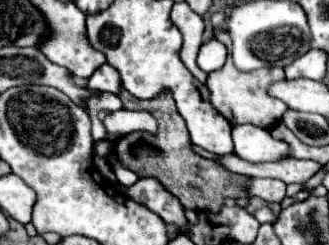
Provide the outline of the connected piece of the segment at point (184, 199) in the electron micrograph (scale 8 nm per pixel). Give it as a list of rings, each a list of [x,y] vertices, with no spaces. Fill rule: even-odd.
[[[121,85],[121,95],[119,99],[123,101],[125,109],[133,109],[133,111],[147,111],[157,119],[157,125],[161,129],[161,145],[149,145],[149,143],[139,143],[137,147],[131,147],[129,159],[121,159],[119,161],[135,171],[139,177],[155,177],[163,183],[163,187],[167,191],[171,191],[173,195],[179,197],[179,201],[183,203],[185,209],[191,211],[211,211],[211,213],[219,213],[223,207],[223,201],[227,197],[233,199],[241,199],[241,197],[249,197],[249,191],[245,189],[245,183],[251,181],[251,177],[243,177],[231,171],[225,171],[225,167],[221,167],[219,163],[205,159],[201,155],[197,155],[193,151],[193,143],[189,139],[189,131],[185,127],[185,119],[181,119],[173,97],[169,95],[169,91],[163,91],[157,95],[157,99],[137,99],[137,109],[135,109],[135,99],[129,95],[129,91],[123,89]],[[149,103],[149,105],[147,105]]]

